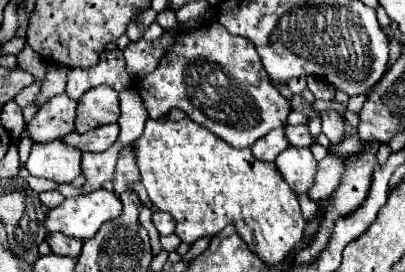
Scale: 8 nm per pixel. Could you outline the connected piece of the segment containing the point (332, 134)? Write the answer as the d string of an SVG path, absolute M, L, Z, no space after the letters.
M326 109L320 113L322 119L322 133L330 139L332 145L340 143L344 139L344 117L334 111L334 109Z

